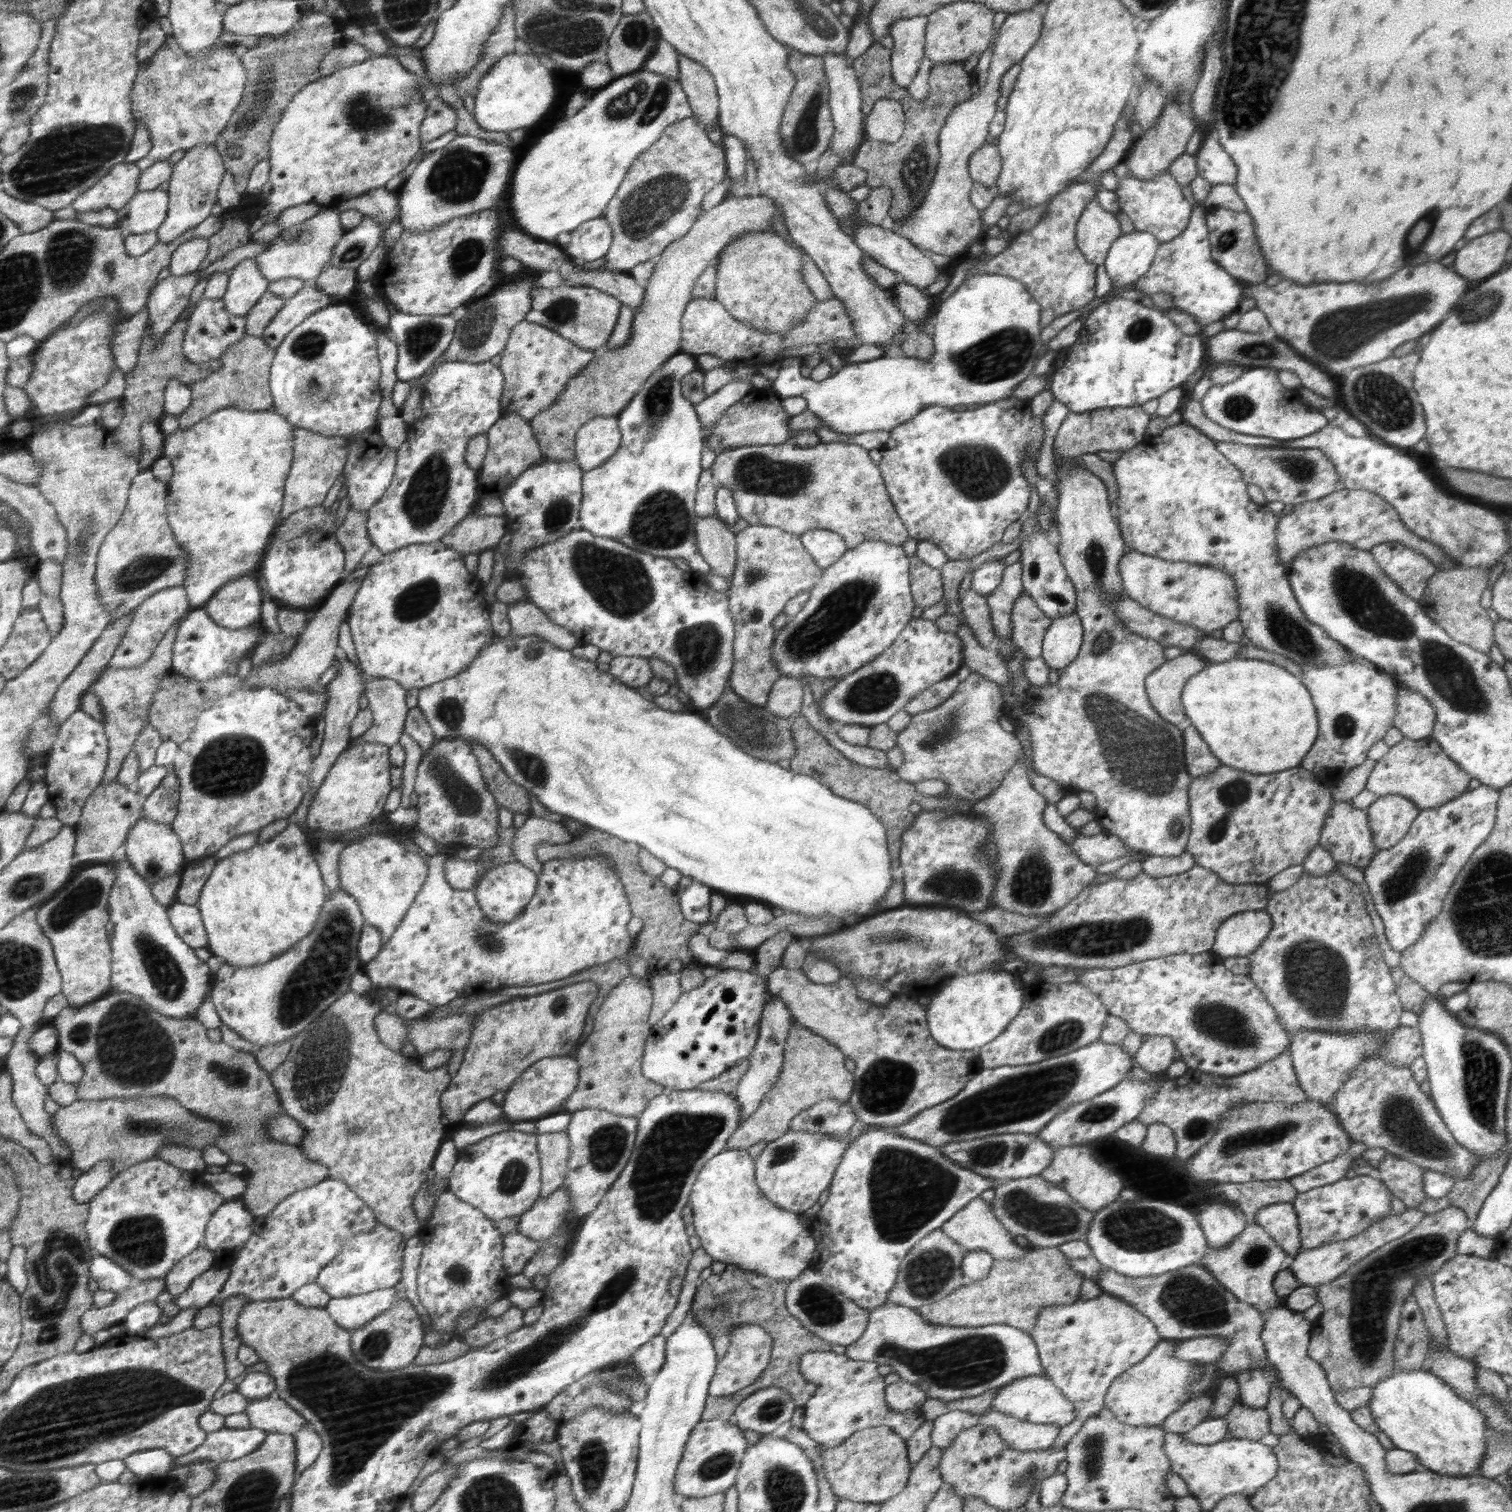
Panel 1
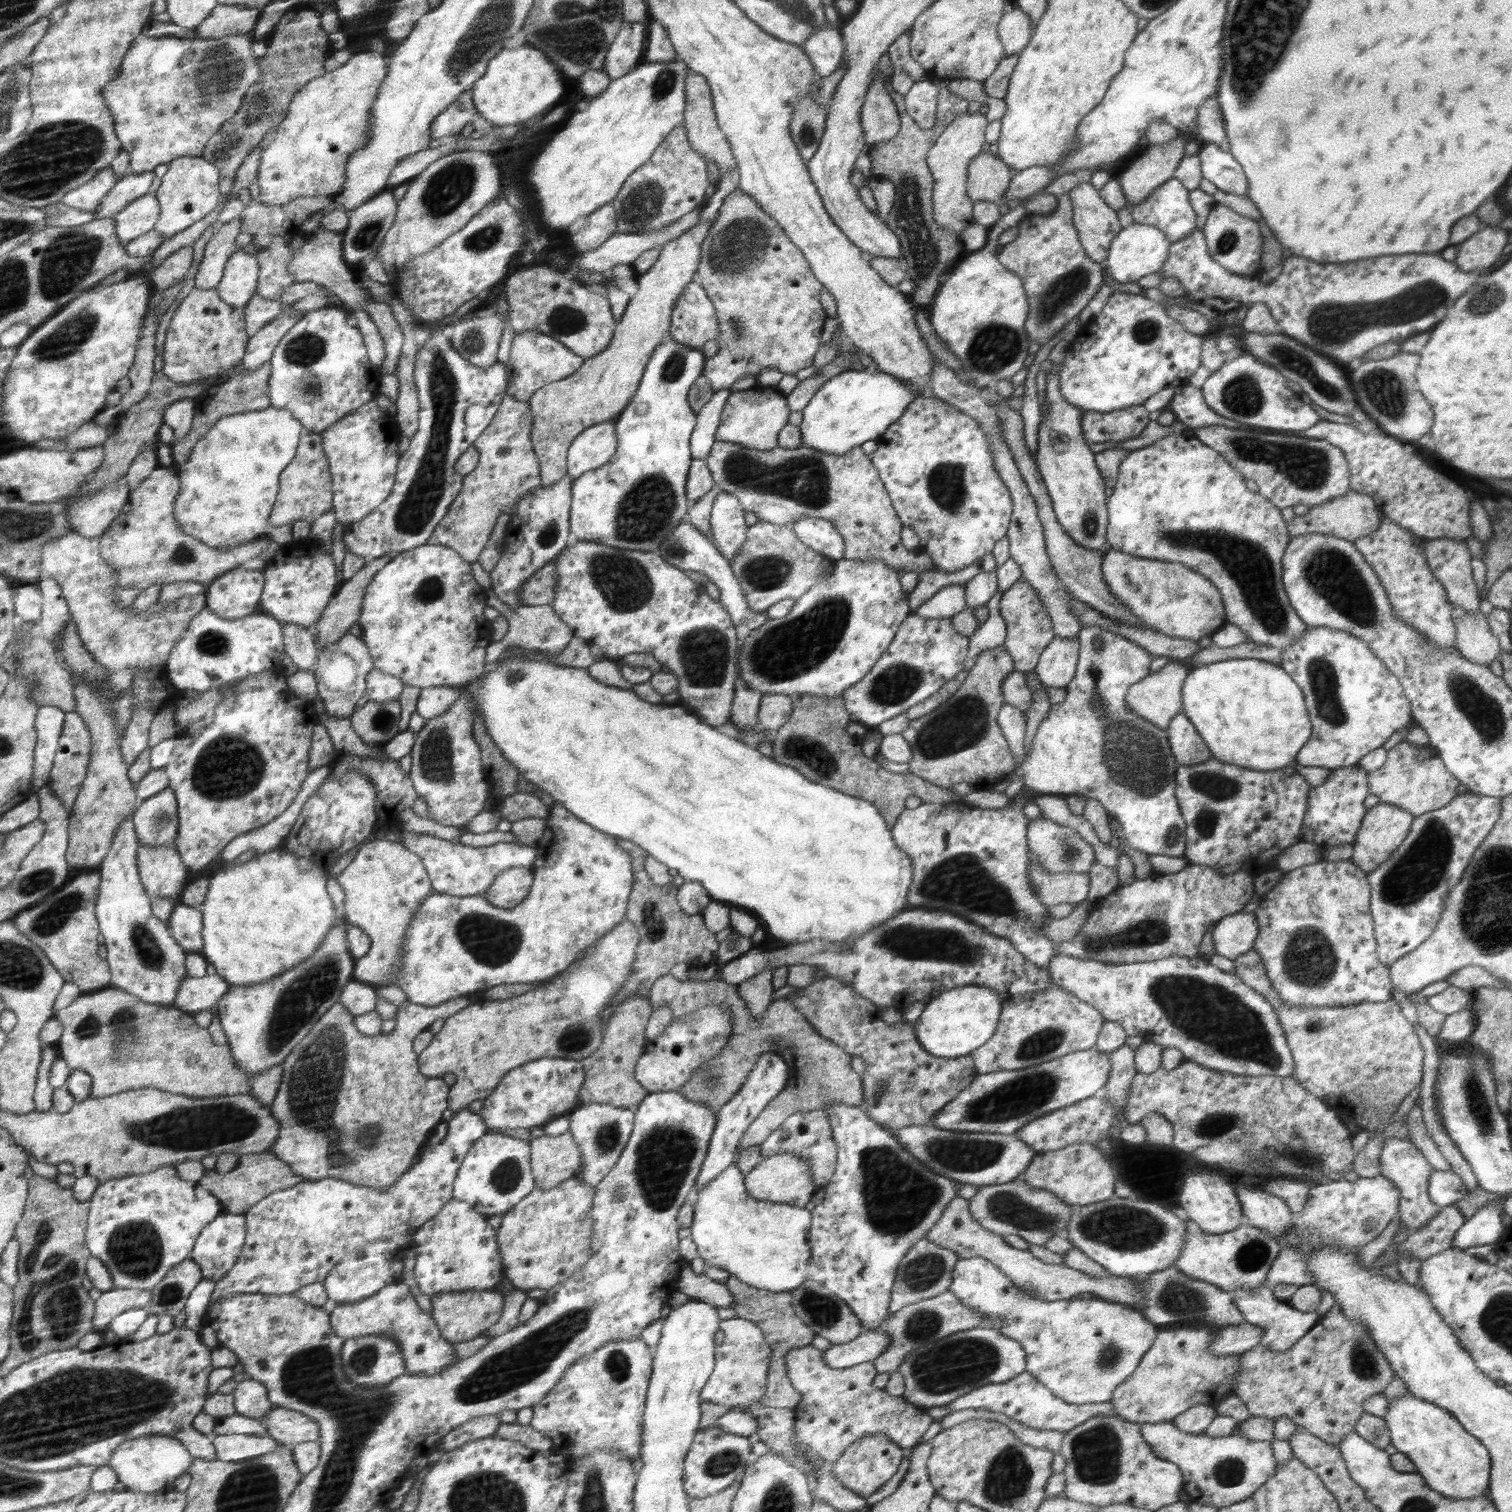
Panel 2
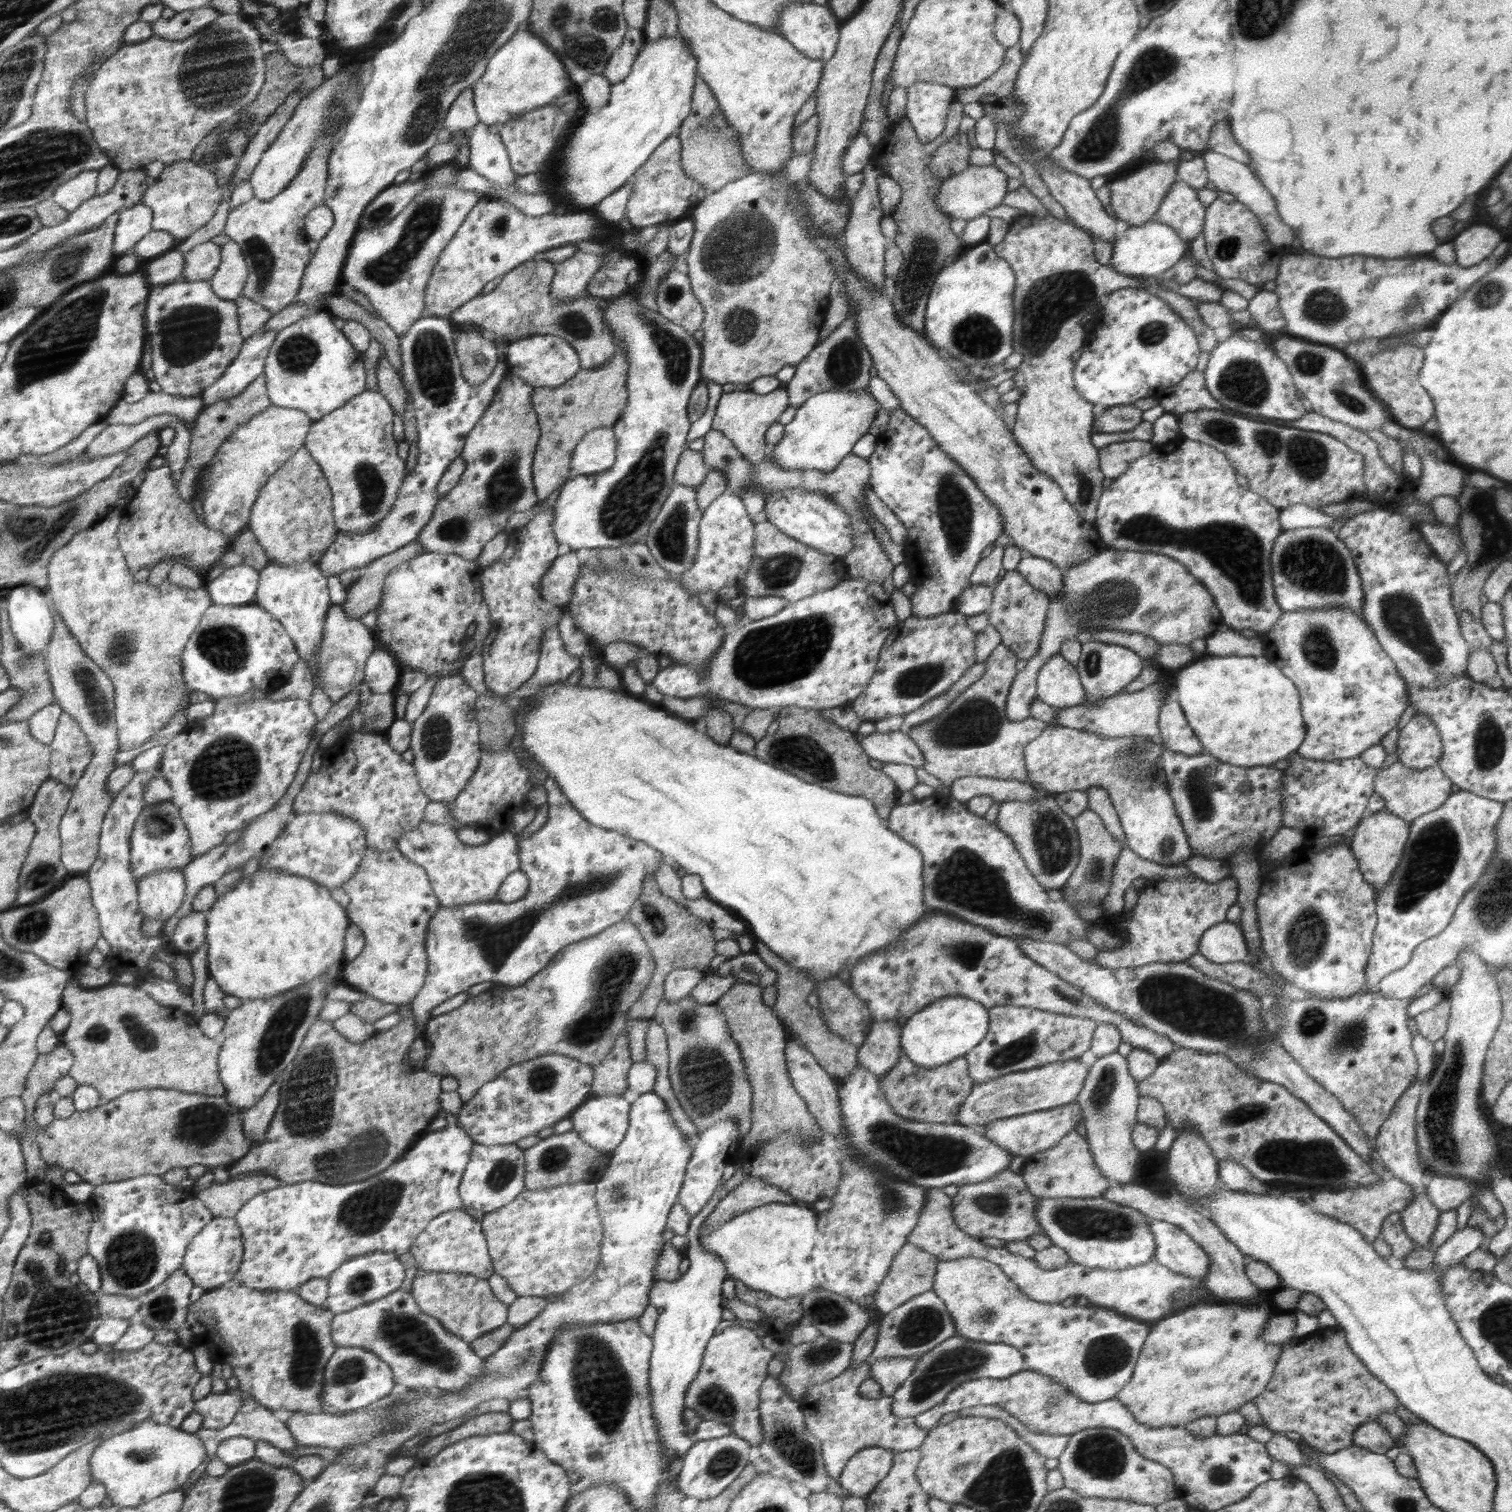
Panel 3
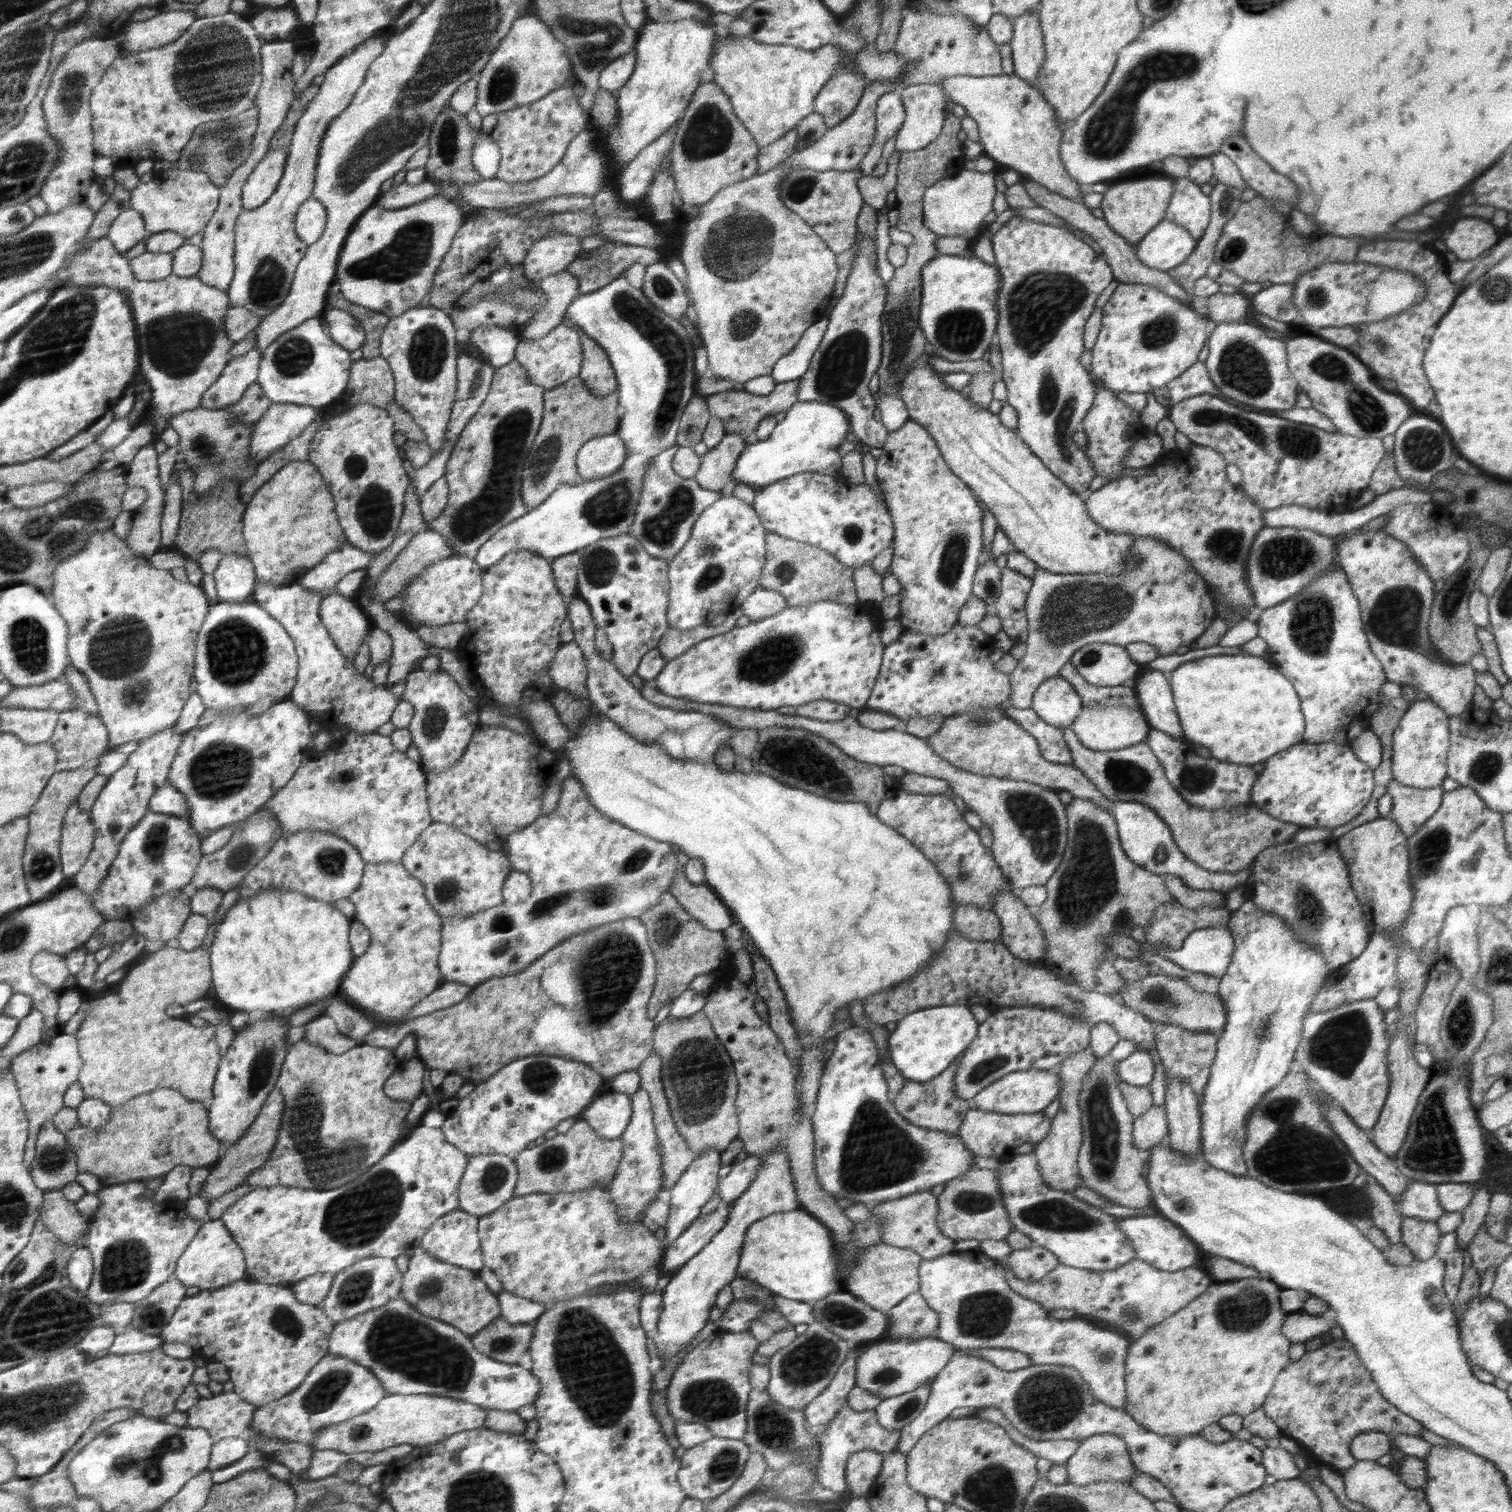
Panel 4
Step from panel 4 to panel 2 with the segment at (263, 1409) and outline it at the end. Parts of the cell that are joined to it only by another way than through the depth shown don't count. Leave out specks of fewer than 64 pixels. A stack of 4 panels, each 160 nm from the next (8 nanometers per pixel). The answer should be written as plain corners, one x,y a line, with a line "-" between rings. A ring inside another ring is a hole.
382,1334
358,1336
345,1340
342,1363
345,1376
357,1386
384,1386
406,1373
405,1354
400,1341

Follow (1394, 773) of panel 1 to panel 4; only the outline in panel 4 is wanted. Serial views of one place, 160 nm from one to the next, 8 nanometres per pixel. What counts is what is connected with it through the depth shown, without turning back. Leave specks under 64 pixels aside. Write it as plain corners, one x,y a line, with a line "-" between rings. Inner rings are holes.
1391,780
1386,794
1392,800
1392,809
1388,816
1407,837
1410,837
1438,811
1445,790
1442,784
1434,788
1418,789

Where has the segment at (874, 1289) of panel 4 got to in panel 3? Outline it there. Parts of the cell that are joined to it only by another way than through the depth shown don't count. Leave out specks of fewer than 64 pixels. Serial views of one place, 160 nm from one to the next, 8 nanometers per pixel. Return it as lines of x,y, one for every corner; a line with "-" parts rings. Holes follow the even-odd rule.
905,1244
894,1272
889,1272
876,1294
876,1307
882,1314
892,1312
910,1299
933,1291
940,1260
926,1249

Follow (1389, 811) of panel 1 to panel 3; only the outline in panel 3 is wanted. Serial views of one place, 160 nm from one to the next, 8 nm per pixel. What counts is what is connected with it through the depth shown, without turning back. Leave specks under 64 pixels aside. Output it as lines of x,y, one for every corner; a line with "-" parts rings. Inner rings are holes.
1386,810
1374,814
1366,814
1356,826
1354,835
1349,844
1352,854
1359,865
1362,877
1373,886
1376,892
1383,890
1387,882
1392,878
1409,837
1411,823
1406,822
1400,816
1396,816

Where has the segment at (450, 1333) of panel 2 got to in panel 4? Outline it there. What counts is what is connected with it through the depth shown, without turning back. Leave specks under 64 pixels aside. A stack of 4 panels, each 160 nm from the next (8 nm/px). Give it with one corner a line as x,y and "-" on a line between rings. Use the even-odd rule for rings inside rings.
418,1248
409,1257
402,1297
418,1312
451,1324
472,1337
500,1317
501,1310
498,1297
488,1290
480,1278
480,1271
460,1267
428,1256
426,1250

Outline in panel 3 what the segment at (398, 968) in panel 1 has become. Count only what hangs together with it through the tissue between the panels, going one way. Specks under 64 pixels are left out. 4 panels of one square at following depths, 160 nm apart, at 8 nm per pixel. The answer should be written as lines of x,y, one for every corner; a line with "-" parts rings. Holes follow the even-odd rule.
547,776
543,786
549,808
546,822
525,839
516,834
517,844
520,845
521,870
529,876
528,894
513,903
490,900
460,906
438,906
436,914
430,919
428,938
425,940
429,972
417,998
411,1002
416,1027
423,1028
435,1007
470,986
488,981
495,985
525,983
544,970
555,954
582,945
590,937
620,923
641,898
646,876
653,876
665,861
663,854
649,844
587,821
578,809
573,808
552,777

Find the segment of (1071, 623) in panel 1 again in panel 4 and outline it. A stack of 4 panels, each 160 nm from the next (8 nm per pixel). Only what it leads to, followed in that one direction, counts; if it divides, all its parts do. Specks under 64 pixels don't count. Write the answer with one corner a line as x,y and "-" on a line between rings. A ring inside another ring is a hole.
1059,675
1042,681
1035,690
1030,711
1056,730
1072,727
1084,705
1070,681

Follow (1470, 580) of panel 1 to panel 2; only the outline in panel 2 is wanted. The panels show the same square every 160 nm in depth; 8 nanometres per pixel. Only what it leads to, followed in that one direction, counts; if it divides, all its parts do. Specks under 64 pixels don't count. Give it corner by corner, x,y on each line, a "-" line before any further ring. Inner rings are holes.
1453,605
1456,649
1462,656
1476,664
1489,666
1500,656
1499,640
1490,632
1486,614
1480,610
1466,612

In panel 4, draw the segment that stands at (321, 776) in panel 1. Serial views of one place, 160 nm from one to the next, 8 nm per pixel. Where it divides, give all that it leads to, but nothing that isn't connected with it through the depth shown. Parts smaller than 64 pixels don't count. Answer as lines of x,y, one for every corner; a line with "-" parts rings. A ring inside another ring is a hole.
333,590
327,593
320,606
320,617
341,653
354,660
359,646
368,641
372,632
369,617
350,598

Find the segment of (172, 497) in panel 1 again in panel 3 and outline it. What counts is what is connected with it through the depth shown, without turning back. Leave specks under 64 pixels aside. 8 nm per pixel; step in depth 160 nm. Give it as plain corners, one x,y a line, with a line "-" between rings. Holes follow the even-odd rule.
272,405
268,407
264,412
261,412
260,414
254,416
254,418
250,419
246,424
238,427
237,431
234,432
232,436
230,436
225,440
224,443
221,444
221,447
217,451
217,454
213,456
212,462
206,464
206,471
209,472
209,474
207,474
207,480
201,480
200,478
198,479
198,487
197,490
195,490
195,500
200,493
205,496
203,500
203,515
205,518
204,524
206,524
206,528
216,530
216,532
220,532
223,535
228,536
229,538
238,536
242,531
248,529
249,527
247,526
247,524
248,519
250,518
251,508
254,504
254,501
256,500
256,497
258,496
258,493
260,492
260,489
264,486
264,484
266,484
266,481
270,478
270,476
274,474
274,472
276,472
276,470
278,470
291,456
294,456
299,448
302,448
304,446
306,440
308,439
308,432
311,426
312,420
303,410

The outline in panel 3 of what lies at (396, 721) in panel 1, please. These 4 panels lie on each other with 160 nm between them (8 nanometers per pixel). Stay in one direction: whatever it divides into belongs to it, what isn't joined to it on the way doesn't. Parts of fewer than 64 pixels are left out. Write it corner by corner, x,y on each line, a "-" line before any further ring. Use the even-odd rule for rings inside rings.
377,647
365,664
364,682
373,693
393,692
401,675
402,669
393,656
382,647

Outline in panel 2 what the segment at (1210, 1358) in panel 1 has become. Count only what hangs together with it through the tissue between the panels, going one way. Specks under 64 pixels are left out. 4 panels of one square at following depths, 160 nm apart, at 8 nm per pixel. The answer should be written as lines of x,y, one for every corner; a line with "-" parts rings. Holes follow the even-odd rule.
1246,1322
1221,1328
1212,1339
1208,1352
1212,1356
1240,1356
1255,1348
1262,1341
1263,1333
1263,1328

